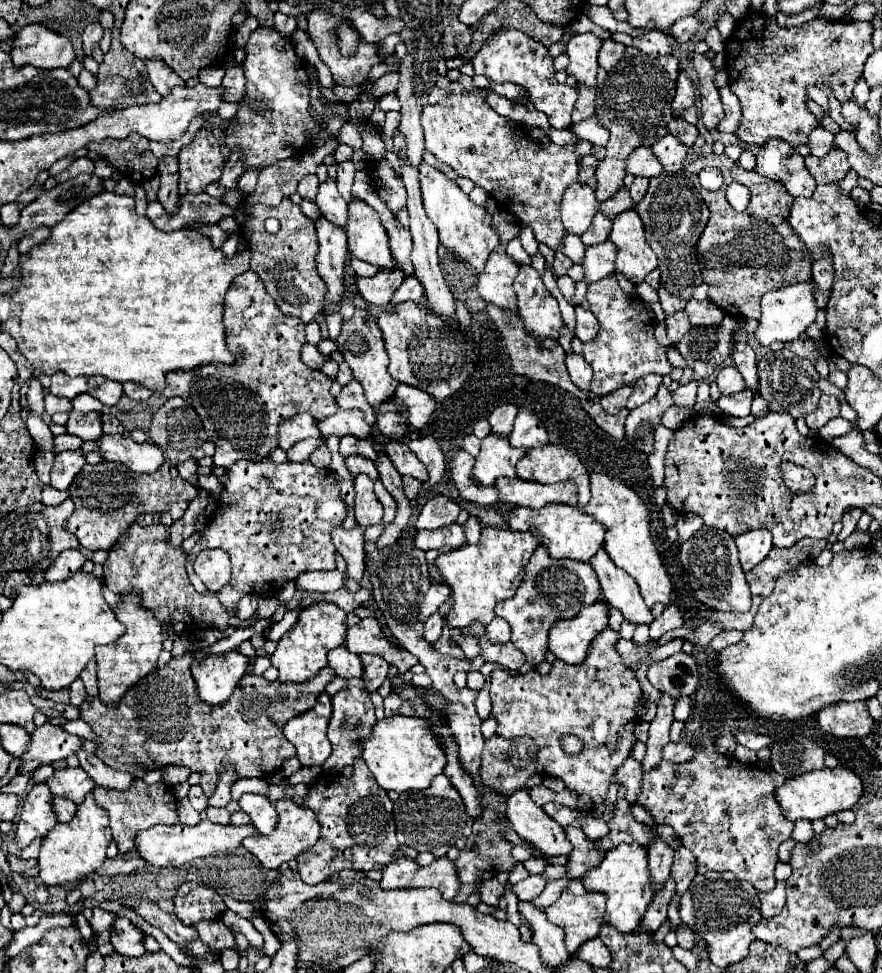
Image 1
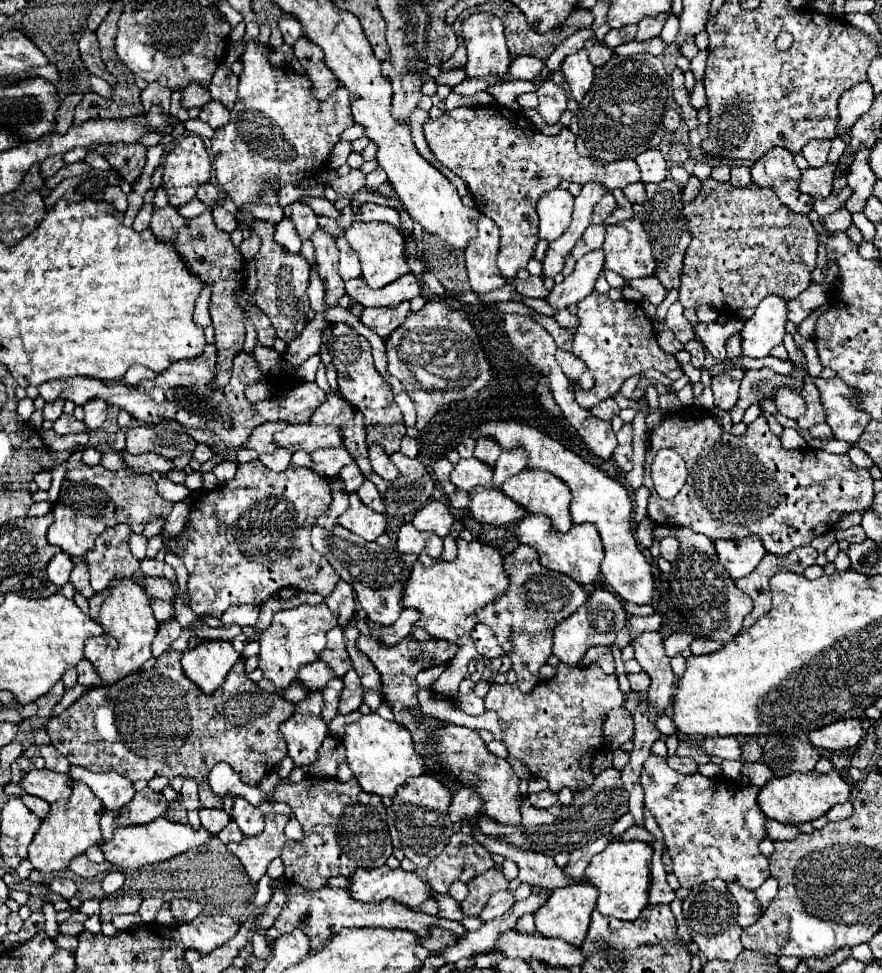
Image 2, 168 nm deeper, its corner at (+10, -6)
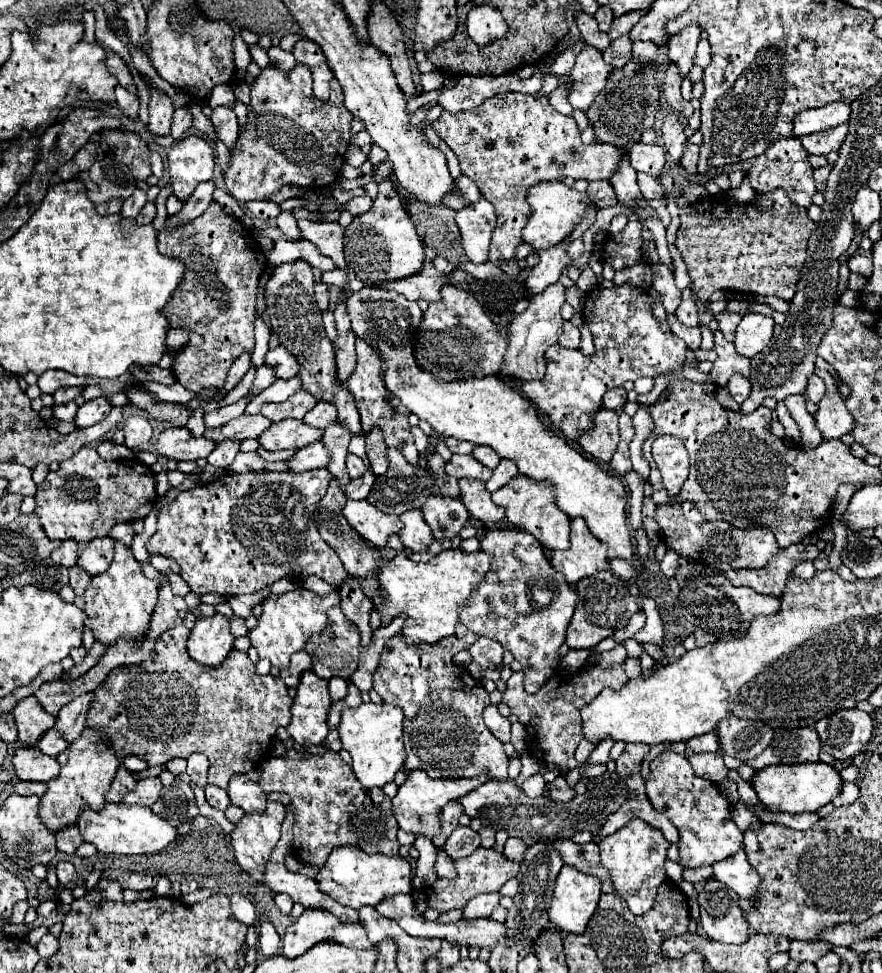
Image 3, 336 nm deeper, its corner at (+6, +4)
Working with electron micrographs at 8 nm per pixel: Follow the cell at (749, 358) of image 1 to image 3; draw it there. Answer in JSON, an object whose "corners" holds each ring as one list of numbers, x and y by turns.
{"corners":[[721,312,719,316,717,316,717,320,719,320,719,330,725,334,725,338,729,340,729,342,733,342,735,340,735,330,737,330,737,324,741,322,741,316,739,314,731,314,731,312]]}

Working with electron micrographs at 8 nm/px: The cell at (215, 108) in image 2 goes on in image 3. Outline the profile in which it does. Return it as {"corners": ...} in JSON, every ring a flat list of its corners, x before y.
{"corners":[[217,106,217,108,213,108,211,122,213,122,213,126,215,126,217,136,219,136,219,138,225,142,225,146,231,150,231,146,235,144,237,132,239,132,239,122,237,122,235,112,233,112,231,108]]}

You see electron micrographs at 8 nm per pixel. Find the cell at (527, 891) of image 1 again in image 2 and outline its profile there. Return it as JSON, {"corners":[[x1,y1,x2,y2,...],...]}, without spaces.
{"corners":[[505,890,505,892,497,892,495,896,491,896,491,900,485,904,485,908,483,908,483,912,479,914,479,918,483,920,483,922,487,922,487,920,493,920,493,918,497,918,497,916,503,916,511,906,513,906,513,894,509,892,509,890]]}

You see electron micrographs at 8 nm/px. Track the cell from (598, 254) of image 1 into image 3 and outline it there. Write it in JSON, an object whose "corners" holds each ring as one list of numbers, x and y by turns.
{"corners":[[551,284,543,290,543,294,535,294,531,298,529,308,519,314,511,326,509,326,509,346,505,352,505,362,501,366,503,376,515,376,519,380,539,380,545,374,545,362,543,354,549,346,557,344,563,318,561,318,561,306,565,302,565,286,563,284]]}

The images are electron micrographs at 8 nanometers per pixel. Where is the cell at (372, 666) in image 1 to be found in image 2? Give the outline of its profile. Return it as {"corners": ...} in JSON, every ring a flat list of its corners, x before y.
{"corners":[[349,670,343,678,343,694,341,694,341,702,339,702,339,714,349,714,355,712,361,702,363,702,363,686,359,682,359,676,355,670]]}

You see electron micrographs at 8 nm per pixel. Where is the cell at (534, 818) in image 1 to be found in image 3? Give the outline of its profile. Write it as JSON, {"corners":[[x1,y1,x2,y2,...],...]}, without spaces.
{"corners":[[459,624,459,630,455,630,453,636,441,638,435,644,405,644,401,634,390,638,385,644,385,650,381,652,379,668,373,674,373,688,383,698,383,702,399,706,405,712,403,720,403,740,407,742,407,770,419,768,427,770,431,778,477,778,481,774,487,774,491,780,503,782,509,780,507,766,509,756,503,752,503,744,493,736,493,732,483,722,483,708,489,704,487,690,481,688,479,682,475,682,469,672,461,666,453,664,453,656,461,650,469,650,469,646,479,636,471,632,467,626]]}

